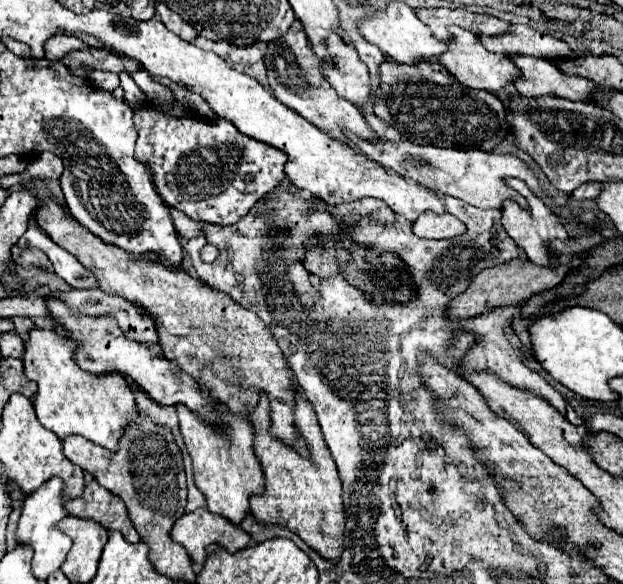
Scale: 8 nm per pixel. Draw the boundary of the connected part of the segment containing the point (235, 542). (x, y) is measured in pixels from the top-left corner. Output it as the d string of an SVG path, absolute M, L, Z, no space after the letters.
M207 508L183 514L171 528L171 538L179 542L191 556L193 562L203 564L207 560L207 546L221 544L229 552L237 552L251 544L251 536L223 516L211 514Z

